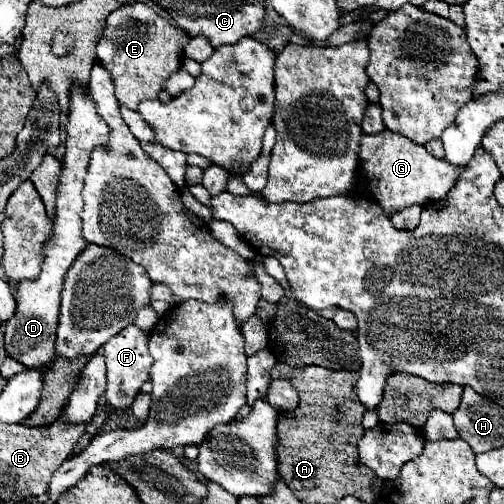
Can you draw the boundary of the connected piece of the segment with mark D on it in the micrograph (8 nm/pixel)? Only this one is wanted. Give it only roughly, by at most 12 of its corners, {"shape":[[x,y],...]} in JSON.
{"shape":[[74,83],[56,217],[42,271],[16,285],[6,353],[26,367],[54,355],[56,317],[82,237],[82,187],[110,127]]}

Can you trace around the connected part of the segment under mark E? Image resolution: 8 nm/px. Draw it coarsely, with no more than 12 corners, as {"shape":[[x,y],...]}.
{"shape":[[146,3],[112,11],[96,45],[118,103],[158,99],[188,35]]}

